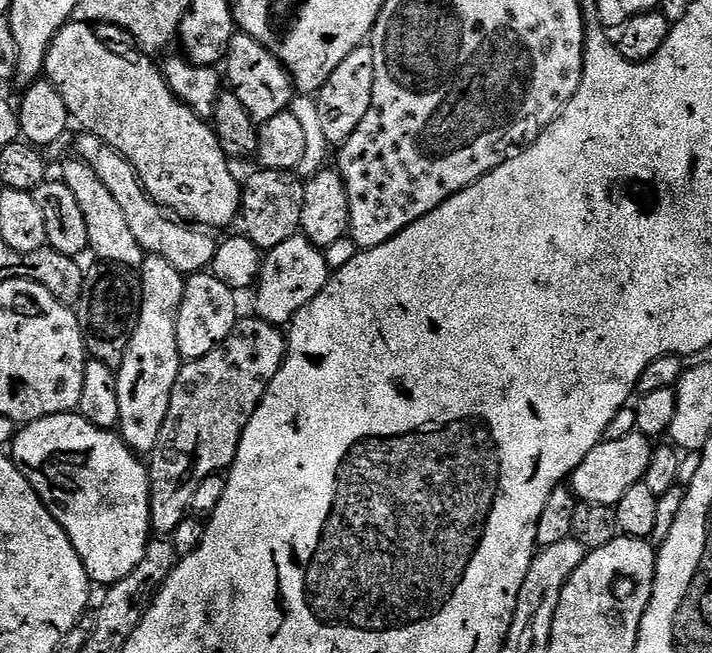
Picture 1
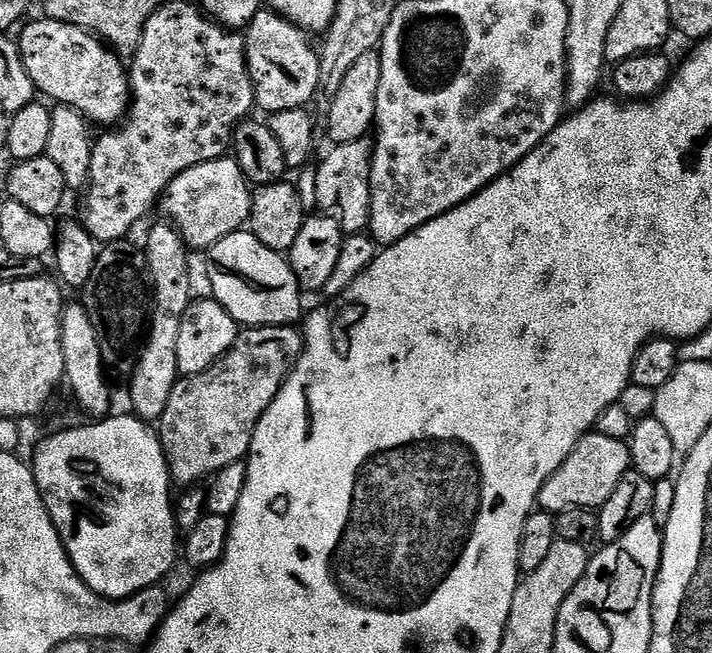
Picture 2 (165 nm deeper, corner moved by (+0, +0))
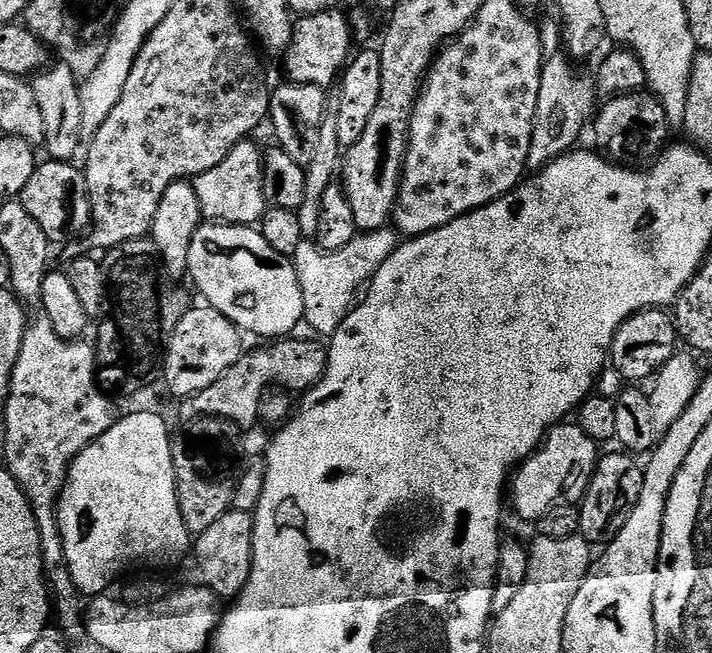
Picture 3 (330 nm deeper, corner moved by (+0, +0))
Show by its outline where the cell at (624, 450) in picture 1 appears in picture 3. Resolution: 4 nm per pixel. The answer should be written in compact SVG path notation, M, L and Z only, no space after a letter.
M561 422L552 429L544 438L543 444L528 457L527 460L519 467L515 473L512 488L512 500L516 503L516 512L524 520L532 520L539 522L546 514L550 514L550 510L554 510L557 504L565 499L564 496L571 488L587 486L592 483L592 473L596 471L598 463L598 445L596 441L588 437L579 423Z

